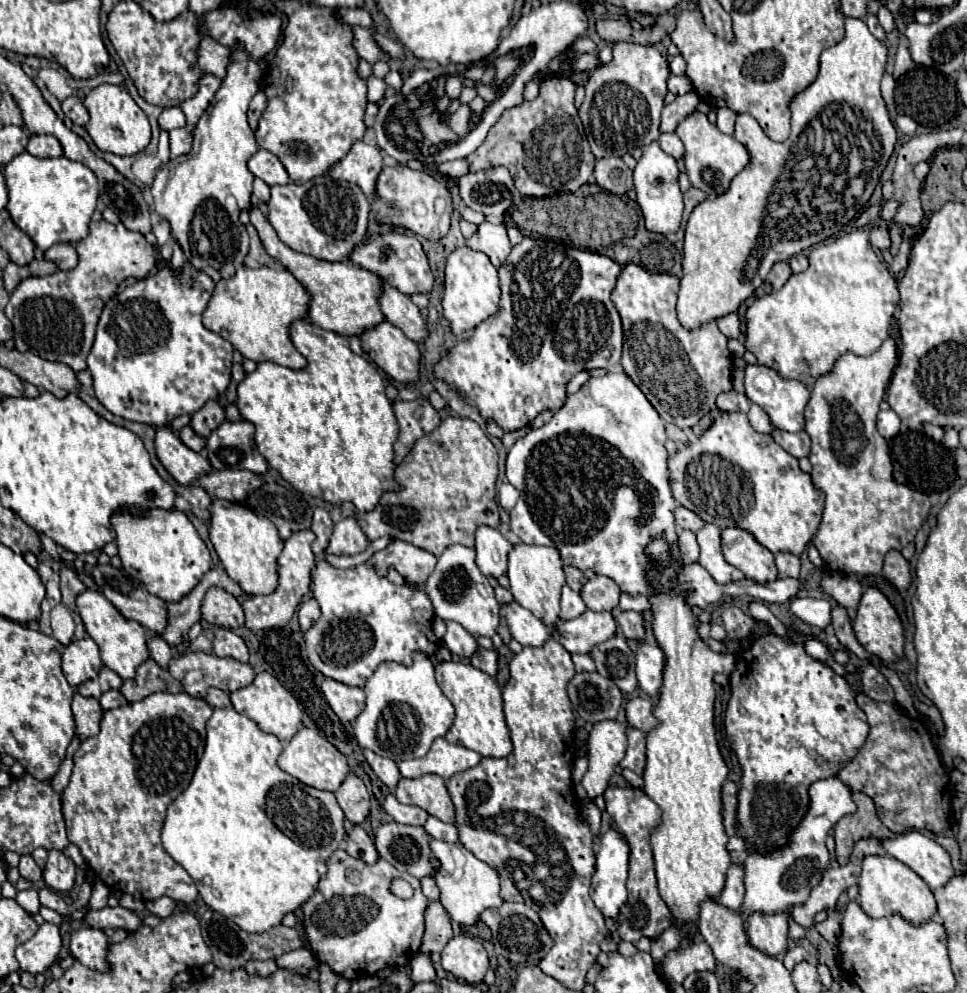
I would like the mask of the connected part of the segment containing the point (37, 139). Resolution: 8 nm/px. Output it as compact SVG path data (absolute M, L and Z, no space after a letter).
M38 134L30 136L26 150L36 158L60 158L64 154L60 142L54 136L38 136Z

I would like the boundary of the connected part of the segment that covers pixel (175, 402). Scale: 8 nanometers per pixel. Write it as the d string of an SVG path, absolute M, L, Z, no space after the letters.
M186 262L182 272L160 268L156 274L116 294L104 306L86 364L94 380L94 396L108 412L132 422L164 426L182 414L198 412L208 400L218 400L218 396L224 394L230 384L234 348L228 340L206 330L202 324L202 312L212 290L214 282L202 270L194 270Z

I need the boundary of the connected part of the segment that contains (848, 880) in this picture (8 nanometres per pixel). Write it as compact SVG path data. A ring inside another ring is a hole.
M860 864L830 866L820 884L814 888L814 892L810 892L810 900L798 908L794 908L794 920L798 920L800 926L810 928L812 926L812 918L816 912L822 910L834 910L836 902L840 898L840 894L847 888L857 885L860 876Z

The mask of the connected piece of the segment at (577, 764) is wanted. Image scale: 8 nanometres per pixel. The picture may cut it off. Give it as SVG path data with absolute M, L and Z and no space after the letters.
M588 754L582 759L574 761L572 768L572 780L574 783L580 783L588 768Z

